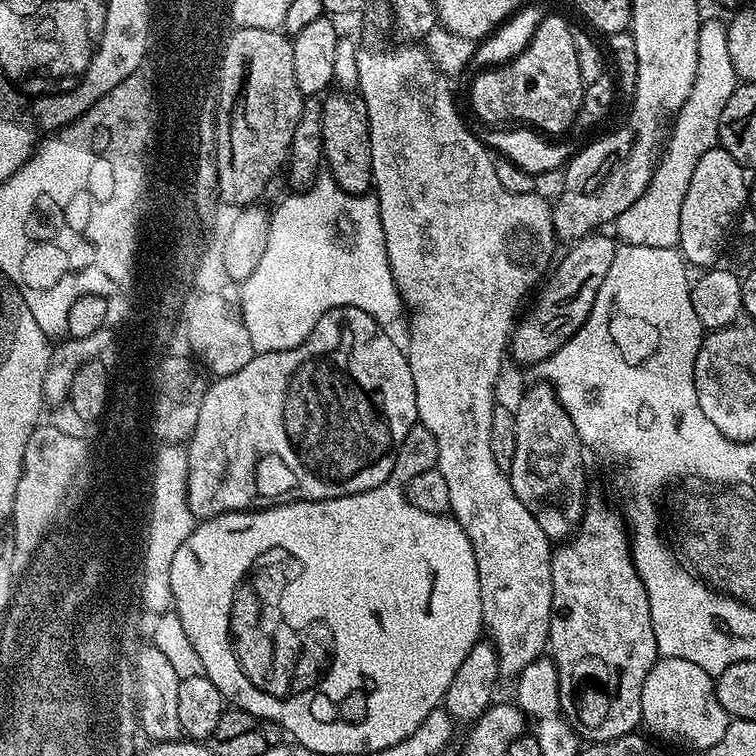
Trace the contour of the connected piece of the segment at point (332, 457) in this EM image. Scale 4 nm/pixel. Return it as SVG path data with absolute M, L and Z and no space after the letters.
M342 306L341 308L333 308L328 313L324 314L318 320L318 324L314 326L313 332L300 345L294 346L293 349L282 350L281 352L261 352L256 354L253 359L242 366L237 373L229 376L222 376L213 379L207 385L207 392L202 398L201 410L198 413L198 422L196 429L193 430L190 439L187 441L186 449L189 460L189 480L188 480L188 504L189 510L192 511L193 516L197 521L209 520L215 516L221 516L227 512L250 512L257 506L263 505L265 502L291 502L293 500L333 500L339 496L353 496L359 492L370 490L379 484L385 484L388 476L394 468L394 462L398 456L399 447L402 446L403 439L406 438L407 432L418 424L416 419L416 395L414 394L414 374L410 374L410 366L408 365L408 357L405 349L400 348L392 341L392 336L388 333L389 329L383 324L379 324L370 316L366 314L365 310L356 309L354 306Z

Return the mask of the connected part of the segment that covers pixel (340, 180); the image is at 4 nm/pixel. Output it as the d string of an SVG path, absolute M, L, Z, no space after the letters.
M332 90L323 97L321 142L327 171L338 186L354 196L363 196L373 187L370 130L366 102L352 90Z

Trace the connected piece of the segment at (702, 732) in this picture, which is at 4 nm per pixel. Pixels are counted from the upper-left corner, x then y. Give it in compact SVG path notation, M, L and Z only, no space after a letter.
M661 657L651 668L642 686L641 721L652 733L672 740L676 744L694 748L697 752L703 752L710 746L714 746L726 734L732 721L732 718L720 706L714 687L713 675L702 669L702 666L697 666L694 662L682 658Z

